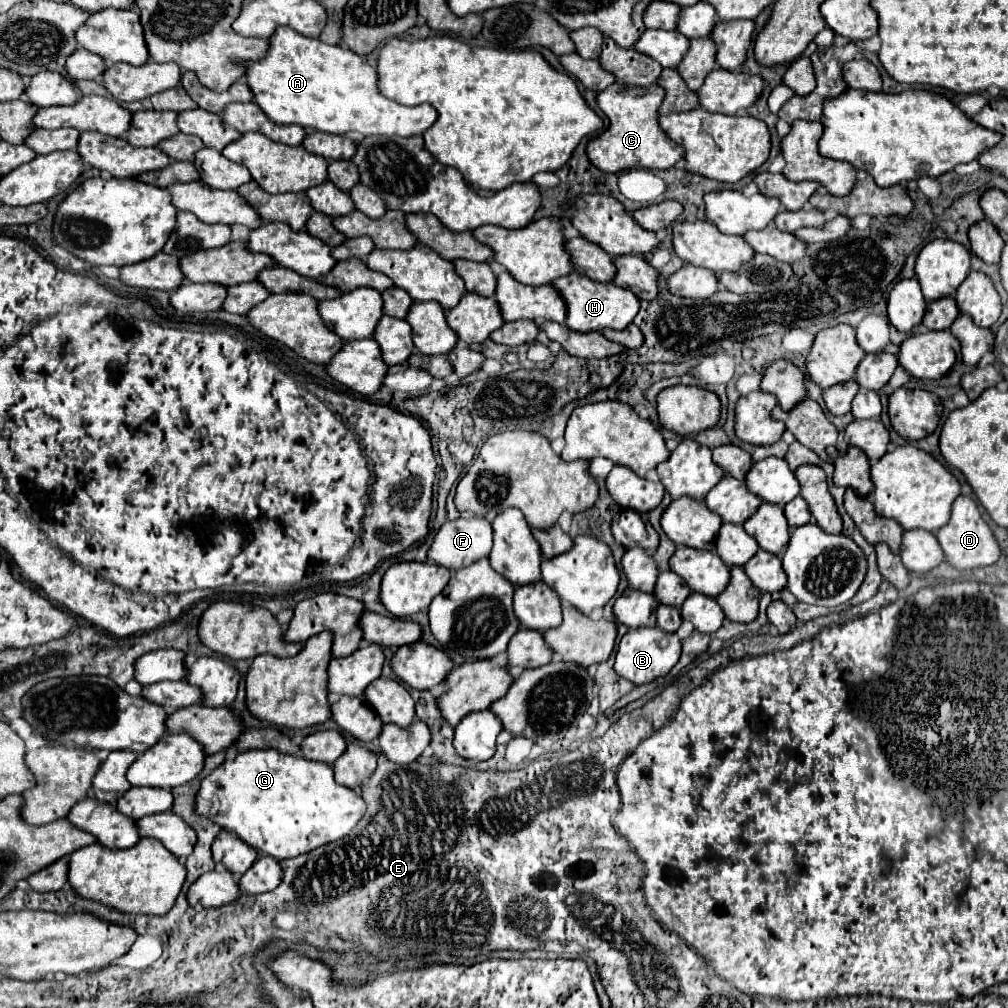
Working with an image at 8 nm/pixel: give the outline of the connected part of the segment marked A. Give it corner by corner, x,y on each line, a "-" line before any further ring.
277,28
269,38
269,52
259,62
247,62
247,84
251,86
257,104
261,110
277,124
299,124
303,128
315,128
329,134
347,134
361,132
363,136
421,136
437,120
437,110
431,104
403,106
395,100
389,100
377,88
377,70
369,66
359,54
347,50
345,46
331,46
297,34
291,28

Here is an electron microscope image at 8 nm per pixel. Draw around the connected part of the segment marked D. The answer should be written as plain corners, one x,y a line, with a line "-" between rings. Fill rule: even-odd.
957,496
951,508
951,518
945,526
941,526
935,532
943,552
945,560
957,568
957,570
969,570
969,568
979,568
979,566
989,566
997,562
999,558
999,544
991,532
991,528
983,522
977,504
969,496

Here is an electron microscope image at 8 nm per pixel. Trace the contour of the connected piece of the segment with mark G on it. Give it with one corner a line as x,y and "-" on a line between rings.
247,750
237,754
233,760
225,760
201,782
201,788
195,796
197,814
211,818
211,822
217,822
221,828
233,832
257,852
263,852
277,860
295,858
299,854
311,852
321,844
347,836
363,816
363,808
365,804
359,792
335,782
331,764
311,762
303,756
281,754
277,750

